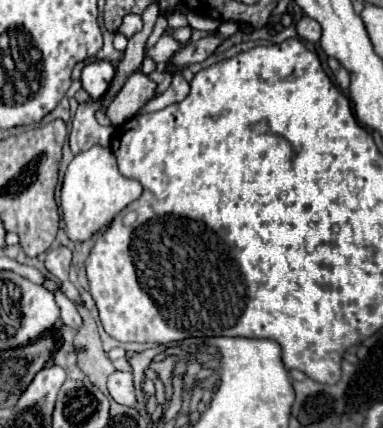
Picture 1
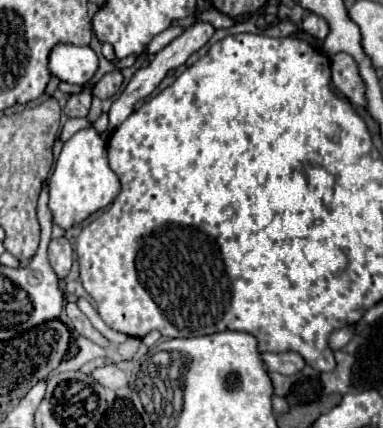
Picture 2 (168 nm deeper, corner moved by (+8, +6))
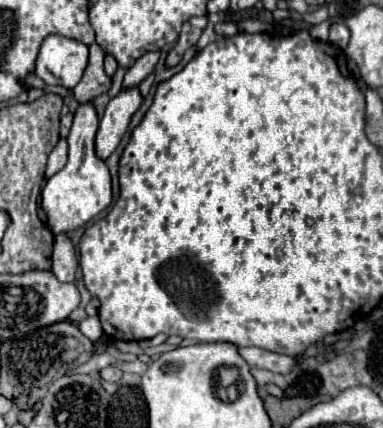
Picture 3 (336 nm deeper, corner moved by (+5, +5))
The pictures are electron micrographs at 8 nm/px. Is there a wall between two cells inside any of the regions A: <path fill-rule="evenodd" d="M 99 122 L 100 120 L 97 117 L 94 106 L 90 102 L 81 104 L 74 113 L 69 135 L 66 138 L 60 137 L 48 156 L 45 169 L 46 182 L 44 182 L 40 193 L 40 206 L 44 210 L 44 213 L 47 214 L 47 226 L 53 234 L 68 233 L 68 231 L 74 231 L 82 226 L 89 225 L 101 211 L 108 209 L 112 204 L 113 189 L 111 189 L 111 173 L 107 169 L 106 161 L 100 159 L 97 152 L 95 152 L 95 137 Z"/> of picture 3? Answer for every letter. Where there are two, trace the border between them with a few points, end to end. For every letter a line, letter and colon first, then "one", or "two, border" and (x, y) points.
A: two, border (66, 138), (66, 162), (46, 180)

